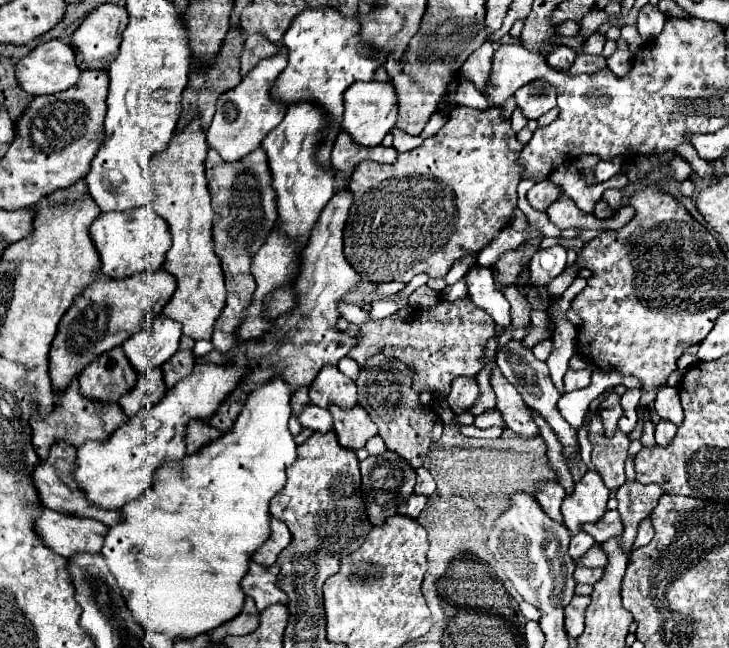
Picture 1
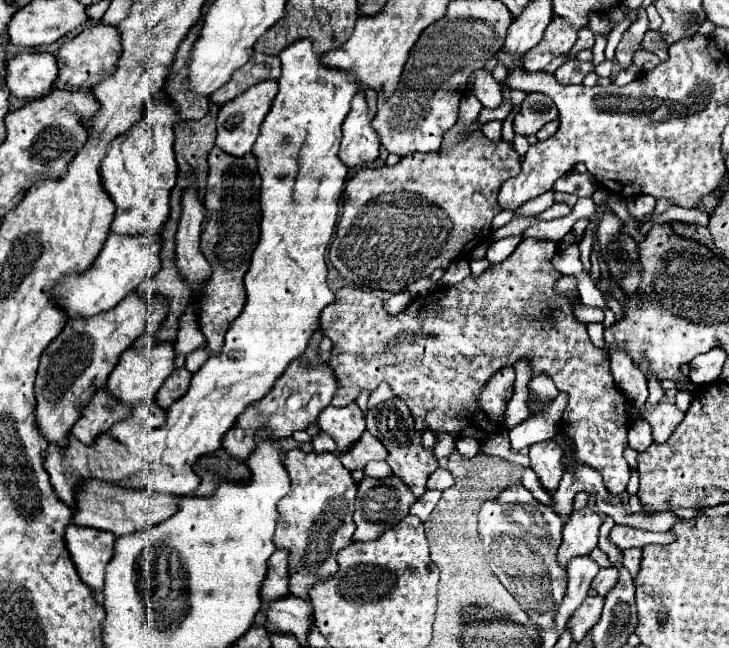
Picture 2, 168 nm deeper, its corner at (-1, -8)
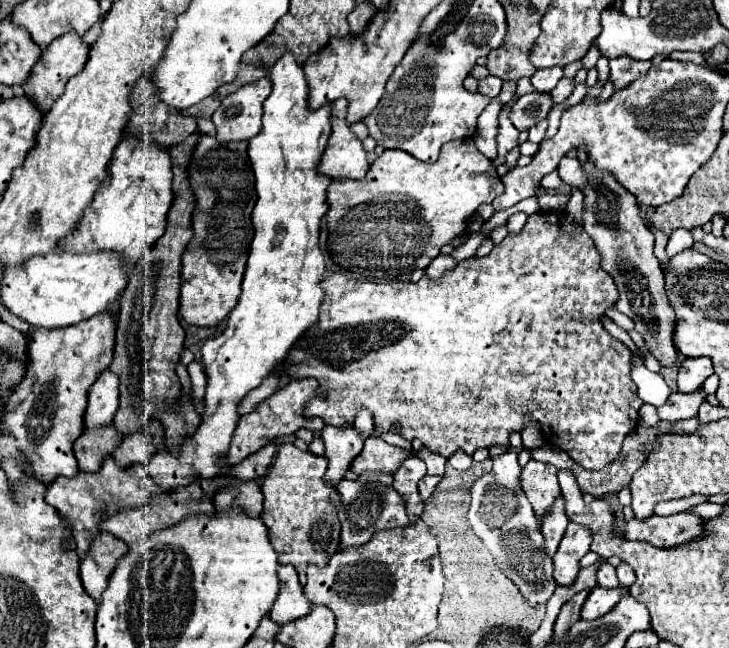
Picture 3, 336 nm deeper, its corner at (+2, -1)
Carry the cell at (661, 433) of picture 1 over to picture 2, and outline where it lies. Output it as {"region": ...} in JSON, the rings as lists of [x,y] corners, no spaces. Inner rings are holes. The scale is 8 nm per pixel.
{"region":[[[663,400],[661,404],[657,404],[651,410],[641,408],[641,416],[651,424],[653,440],[657,444],[663,444],[675,432],[675,428],[679,426],[679,422],[683,420],[685,414],[681,410],[677,410],[677,406],[673,402]]]}

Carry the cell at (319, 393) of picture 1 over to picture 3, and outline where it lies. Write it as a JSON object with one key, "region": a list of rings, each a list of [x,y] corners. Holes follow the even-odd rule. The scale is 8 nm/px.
{"region":[[[326,425],[322,429],[322,441],[326,445],[326,459],[328,469],[324,473],[324,481],[328,485],[338,485],[338,481],[344,479],[346,471],[350,469],[350,461],[358,457],[362,451],[364,439],[354,431],[354,427],[330,427]]]}

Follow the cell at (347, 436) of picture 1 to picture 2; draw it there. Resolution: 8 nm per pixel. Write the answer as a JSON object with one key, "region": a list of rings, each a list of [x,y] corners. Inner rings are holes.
{"region":[[[365,430],[361,440],[357,440],[353,448],[339,452],[337,456],[347,470],[357,470],[357,468],[365,468],[369,460],[385,460],[387,452],[385,452],[385,446]]]}

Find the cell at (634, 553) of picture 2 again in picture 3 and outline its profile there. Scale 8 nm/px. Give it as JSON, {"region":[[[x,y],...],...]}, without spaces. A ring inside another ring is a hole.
{"region":[[[622,563],[622,565],[618,567],[618,579],[620,579],[620,587],[630,587],[630,585],[636,581],[636,575],[634,575],[634,571],[630,569],[628,563]]]}

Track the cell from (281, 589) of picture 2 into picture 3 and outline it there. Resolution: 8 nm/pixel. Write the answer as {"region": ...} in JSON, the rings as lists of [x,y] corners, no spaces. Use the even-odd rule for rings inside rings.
{"region":[[[280,565],[278,577],[280,577],[280,593],[270,611],[270,619],[278,625],[284,625],[296,621],[298,617],[306,617],[306,613],[310,613],[312,607],[302,593],[296,569],[292,565]]]}

